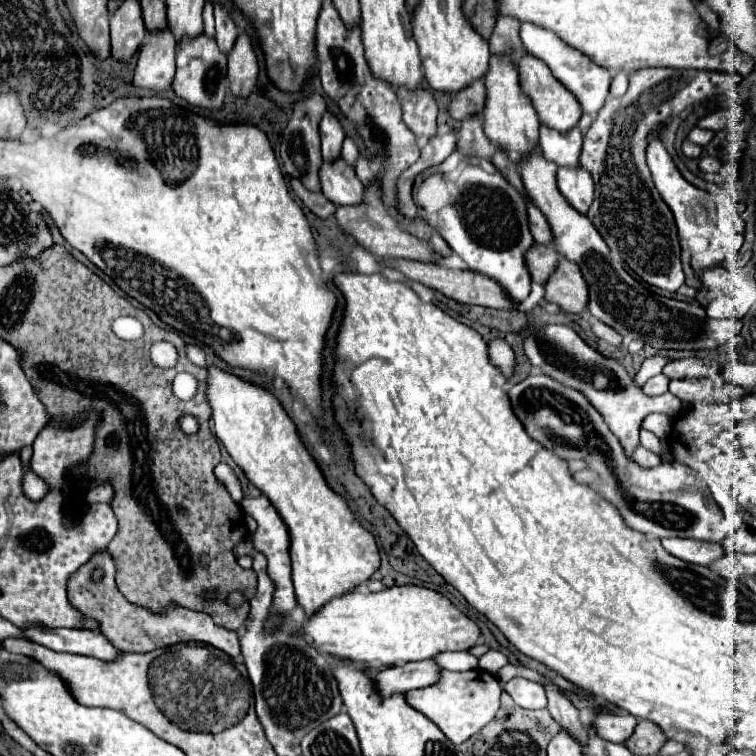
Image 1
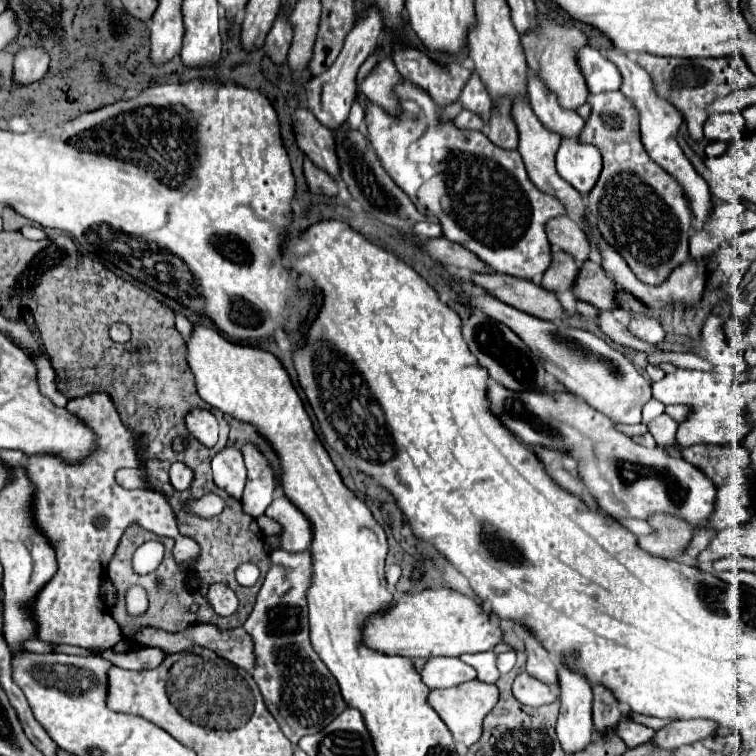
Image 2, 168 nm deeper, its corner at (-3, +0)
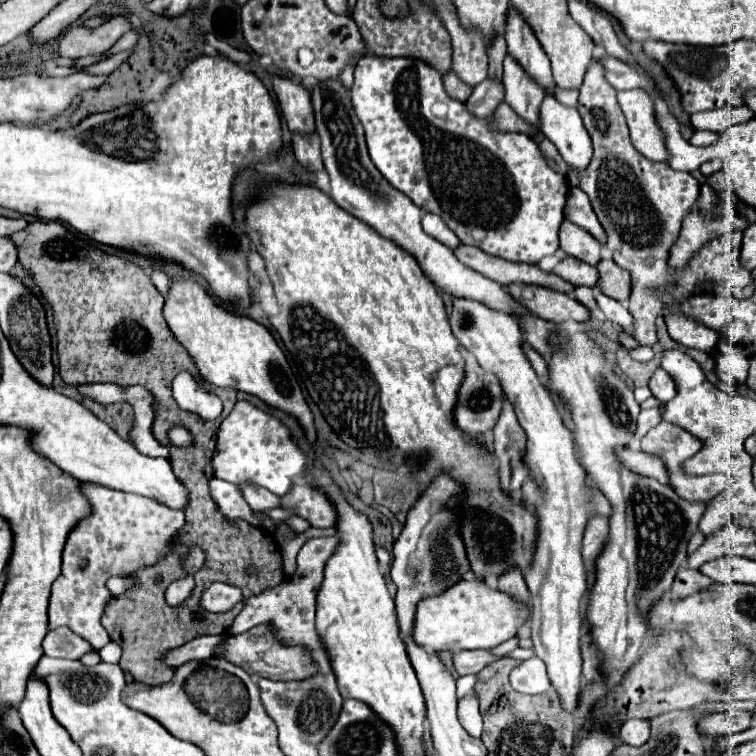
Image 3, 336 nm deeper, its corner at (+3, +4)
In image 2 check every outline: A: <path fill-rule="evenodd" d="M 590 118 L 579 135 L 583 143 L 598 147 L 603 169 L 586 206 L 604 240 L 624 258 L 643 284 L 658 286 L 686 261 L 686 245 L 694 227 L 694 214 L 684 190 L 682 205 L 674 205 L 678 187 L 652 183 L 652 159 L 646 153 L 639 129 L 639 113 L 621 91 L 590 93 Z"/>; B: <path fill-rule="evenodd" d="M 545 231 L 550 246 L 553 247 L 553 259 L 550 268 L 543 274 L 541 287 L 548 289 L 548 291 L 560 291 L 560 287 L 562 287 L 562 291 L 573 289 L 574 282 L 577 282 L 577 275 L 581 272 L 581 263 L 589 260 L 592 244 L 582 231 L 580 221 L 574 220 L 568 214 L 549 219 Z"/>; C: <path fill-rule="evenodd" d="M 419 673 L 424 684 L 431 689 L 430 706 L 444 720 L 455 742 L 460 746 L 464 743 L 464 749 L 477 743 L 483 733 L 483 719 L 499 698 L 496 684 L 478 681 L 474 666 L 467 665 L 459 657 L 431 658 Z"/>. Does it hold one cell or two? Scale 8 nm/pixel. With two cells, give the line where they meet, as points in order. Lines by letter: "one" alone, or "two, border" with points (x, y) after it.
A: one
B: two, border (553, 250), (558, 249), (567, 252), (580, 264)
C: two, border (476, 679), (473, 678), (453, 686), (431, 690)

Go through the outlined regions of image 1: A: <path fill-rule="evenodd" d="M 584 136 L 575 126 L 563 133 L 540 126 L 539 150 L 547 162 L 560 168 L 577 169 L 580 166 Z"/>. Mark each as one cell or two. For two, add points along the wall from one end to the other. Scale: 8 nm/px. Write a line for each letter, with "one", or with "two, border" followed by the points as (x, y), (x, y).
A: one

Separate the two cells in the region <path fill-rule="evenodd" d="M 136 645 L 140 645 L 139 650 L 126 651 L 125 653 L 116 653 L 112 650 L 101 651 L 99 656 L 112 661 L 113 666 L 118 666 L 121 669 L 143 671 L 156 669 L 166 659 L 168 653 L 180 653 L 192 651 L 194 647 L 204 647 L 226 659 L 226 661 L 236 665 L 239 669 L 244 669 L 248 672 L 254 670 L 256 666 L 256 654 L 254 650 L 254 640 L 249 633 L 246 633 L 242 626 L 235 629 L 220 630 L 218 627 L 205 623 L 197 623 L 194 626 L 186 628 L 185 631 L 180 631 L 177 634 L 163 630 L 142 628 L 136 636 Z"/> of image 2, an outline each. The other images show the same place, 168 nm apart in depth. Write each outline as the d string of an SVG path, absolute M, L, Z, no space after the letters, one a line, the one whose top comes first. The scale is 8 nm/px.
M197 623L177 634L171 634L163 630L142 628L136 636L135 643L140 646L160 647L163 648L163 651L171 654L192 651L194 647L204 647L204 649L209 649L216 653L218 657L222 657L226 661L236 665L239 669L244 669L248 672L254 670L257 662L253 637L249 633L246 633L242 626L235 629L220 630L214 625Z
M140 646L139 650L126 651L125 653L116 653L112 650L101 651L99 656L112 661L113 666L121 669L143 671L156 669L166 659L167 651L160 647Z

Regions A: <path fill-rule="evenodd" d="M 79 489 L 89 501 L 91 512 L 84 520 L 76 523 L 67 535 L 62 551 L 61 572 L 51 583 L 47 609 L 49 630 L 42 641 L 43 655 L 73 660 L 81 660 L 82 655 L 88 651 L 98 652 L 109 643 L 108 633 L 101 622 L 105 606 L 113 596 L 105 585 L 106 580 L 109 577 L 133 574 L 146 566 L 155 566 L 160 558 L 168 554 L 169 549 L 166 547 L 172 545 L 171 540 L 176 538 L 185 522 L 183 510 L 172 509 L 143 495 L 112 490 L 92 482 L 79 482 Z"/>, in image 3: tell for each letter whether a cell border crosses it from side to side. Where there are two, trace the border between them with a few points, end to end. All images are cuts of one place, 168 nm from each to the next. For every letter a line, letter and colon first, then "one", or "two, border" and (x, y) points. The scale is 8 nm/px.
A: two, border (49, 630), (59, 626), (67, 626), (95, 650)

